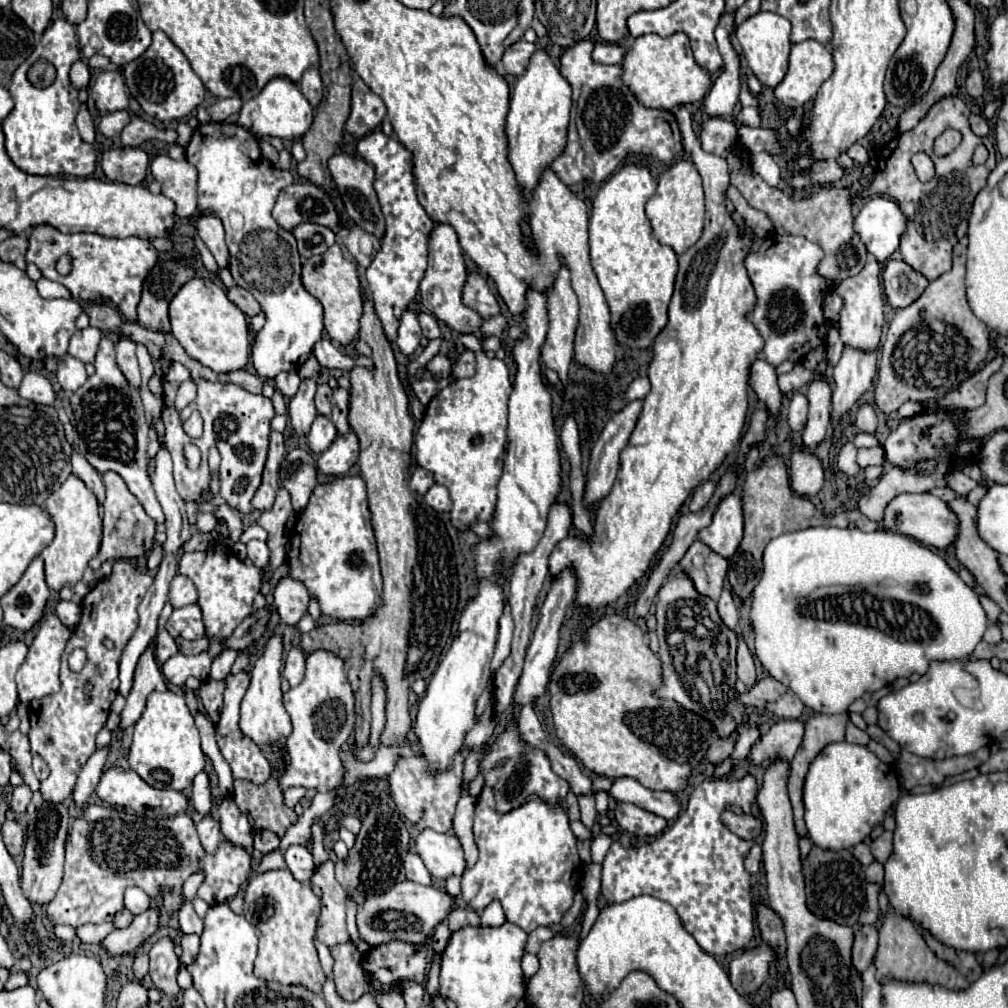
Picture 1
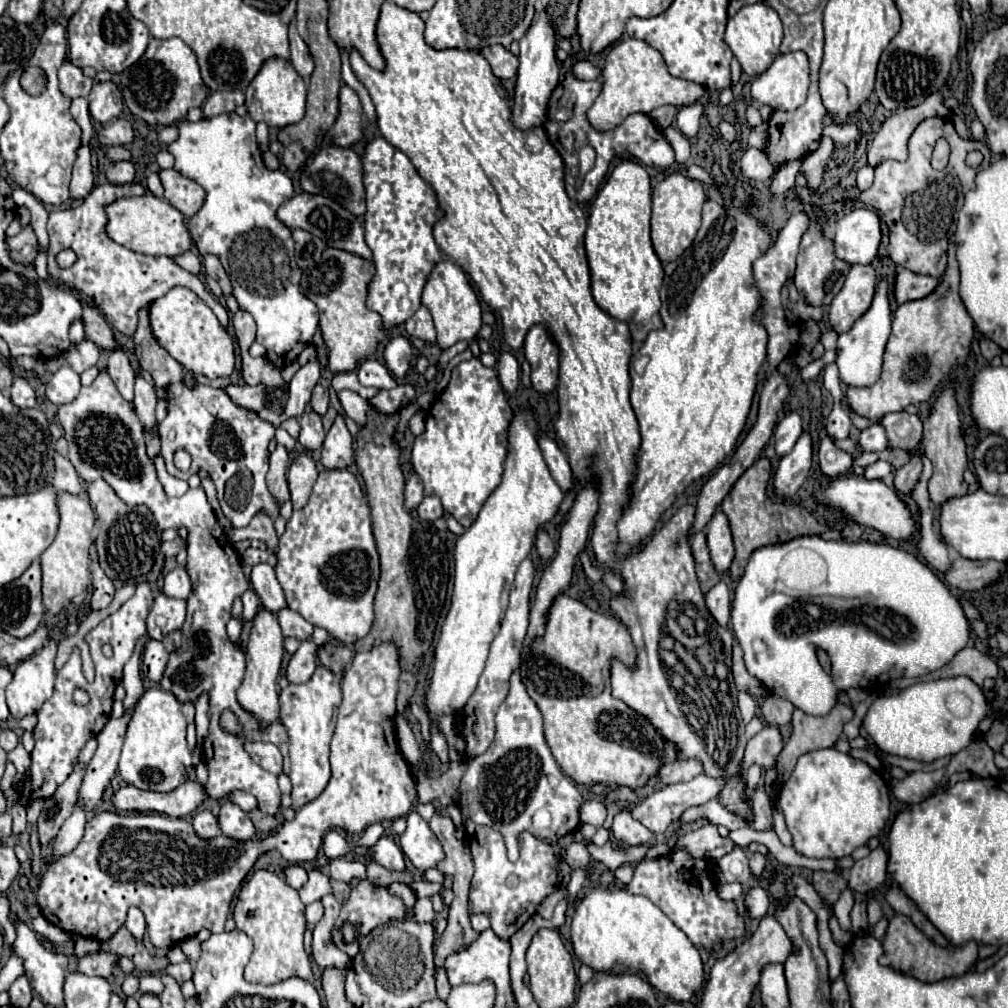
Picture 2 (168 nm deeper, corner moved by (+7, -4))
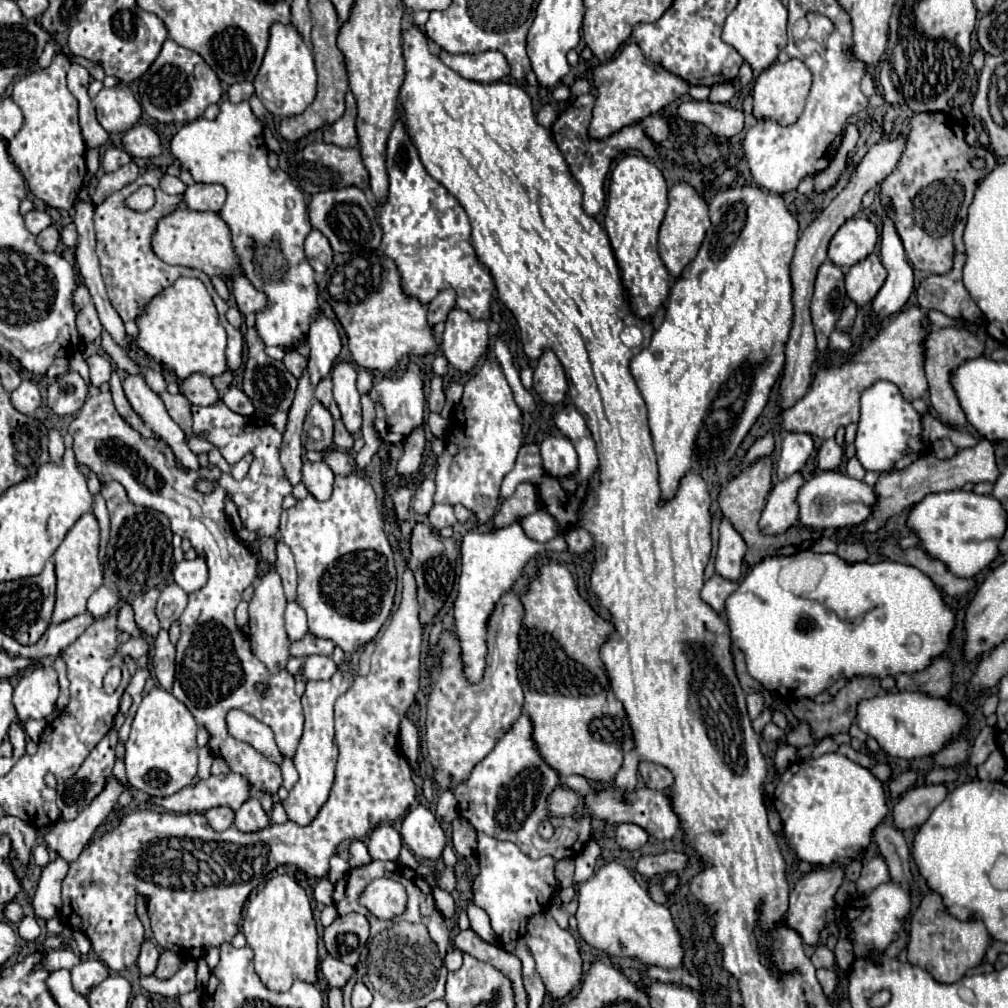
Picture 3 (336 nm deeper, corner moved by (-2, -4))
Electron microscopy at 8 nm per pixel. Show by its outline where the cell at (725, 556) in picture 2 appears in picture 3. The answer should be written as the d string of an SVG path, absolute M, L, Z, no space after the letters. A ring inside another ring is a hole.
M724 518L720 524L720 546L716 554L716 572L722 578L736 582L742 574L742 560L746 554L746 544L734 526Z

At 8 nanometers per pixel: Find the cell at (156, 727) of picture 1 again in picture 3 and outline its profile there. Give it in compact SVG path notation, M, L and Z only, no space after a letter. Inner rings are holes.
M162 688L150 690L134 714L130 738L126 742L124 762L130 786L156 798L176 794L176 790L188 786L198 768L196 730L198 724L194 716L180 700Z

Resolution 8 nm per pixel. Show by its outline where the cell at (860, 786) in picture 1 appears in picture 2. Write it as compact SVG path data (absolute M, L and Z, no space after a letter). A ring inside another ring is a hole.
M835 748L807 752L799 758L791 778L781 786L779 806L785 814L787 828L793 836L793 848L809 858L843 858L855 848L867 844L873 836L881 834L889 820L889 788L881 774L877 774L863 760L851 758Z

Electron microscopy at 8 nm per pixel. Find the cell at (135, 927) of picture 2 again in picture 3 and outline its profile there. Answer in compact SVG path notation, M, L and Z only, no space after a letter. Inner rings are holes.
M144 942L142 950L140 950L140 956L138 956L140 974L144 974L144 976L154 974L156 964L158 964L158 956L160 956L160 952L156 950L156 946L152 942Z

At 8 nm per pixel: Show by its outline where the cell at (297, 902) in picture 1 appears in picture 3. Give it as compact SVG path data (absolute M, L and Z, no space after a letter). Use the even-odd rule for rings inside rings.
M274 876L266 886L252 894L246 904L242 922L246 944L254 952L254 968L258 978L272 992L284 992L294 980L316 982L318 970L318 934L312 906L306 892L290 876Z

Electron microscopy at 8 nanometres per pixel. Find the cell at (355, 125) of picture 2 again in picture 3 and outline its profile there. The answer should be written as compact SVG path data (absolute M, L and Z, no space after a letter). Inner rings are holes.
M346 92L346 112L340 120L328 126L326 130L326 142L332 142L342 148L356 148L358 136L356 136L356 100L354 94Z

